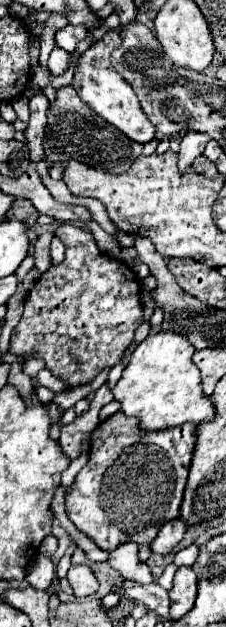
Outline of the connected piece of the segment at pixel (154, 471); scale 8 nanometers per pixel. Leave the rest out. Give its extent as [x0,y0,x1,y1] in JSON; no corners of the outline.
[64,412,194,552]

